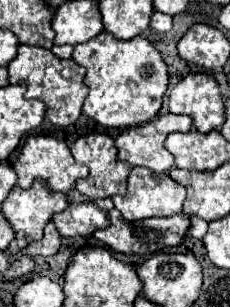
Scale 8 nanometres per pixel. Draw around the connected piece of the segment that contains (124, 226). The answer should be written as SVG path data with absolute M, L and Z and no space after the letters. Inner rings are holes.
M115 208L109 210L109 222L111 222L109 228L97 230L93 236L115 252L139 254L139 256L149 256L149 254L161 252L163 248L173 248L173 246L183 244L185 234L191 226L189 218L183 216L183 214L175 214L175 216L167 216L167 218L149 218L149 220L127 222L127 220L123 220L123 216L119 216L119 212Z

